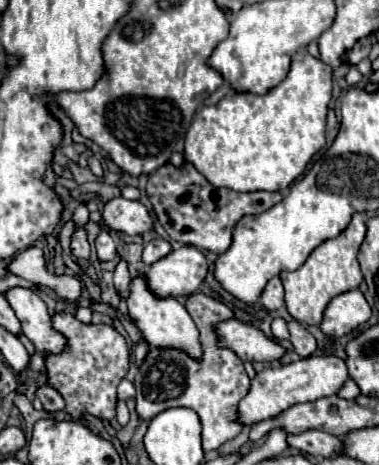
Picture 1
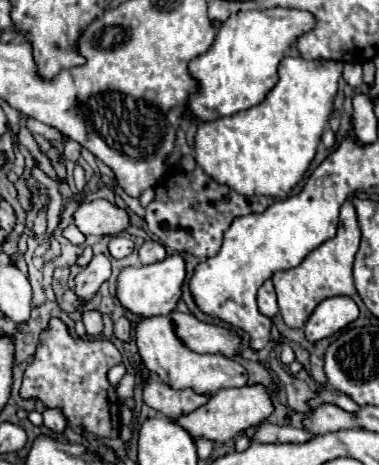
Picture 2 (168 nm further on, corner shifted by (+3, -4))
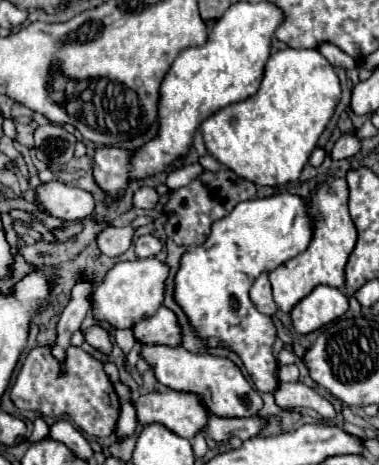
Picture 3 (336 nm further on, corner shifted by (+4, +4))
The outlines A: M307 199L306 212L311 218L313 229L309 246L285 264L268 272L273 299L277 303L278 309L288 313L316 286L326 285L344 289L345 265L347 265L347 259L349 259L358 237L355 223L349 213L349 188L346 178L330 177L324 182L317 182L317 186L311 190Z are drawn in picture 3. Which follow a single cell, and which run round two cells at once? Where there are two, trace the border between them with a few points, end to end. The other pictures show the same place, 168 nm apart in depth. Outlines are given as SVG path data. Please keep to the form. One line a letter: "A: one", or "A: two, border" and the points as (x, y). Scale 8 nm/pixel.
A: one

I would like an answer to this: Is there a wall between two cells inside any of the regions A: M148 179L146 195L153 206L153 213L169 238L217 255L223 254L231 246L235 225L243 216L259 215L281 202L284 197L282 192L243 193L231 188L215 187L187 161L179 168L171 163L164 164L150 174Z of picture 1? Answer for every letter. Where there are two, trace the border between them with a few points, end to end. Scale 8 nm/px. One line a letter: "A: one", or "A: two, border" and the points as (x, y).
A: one

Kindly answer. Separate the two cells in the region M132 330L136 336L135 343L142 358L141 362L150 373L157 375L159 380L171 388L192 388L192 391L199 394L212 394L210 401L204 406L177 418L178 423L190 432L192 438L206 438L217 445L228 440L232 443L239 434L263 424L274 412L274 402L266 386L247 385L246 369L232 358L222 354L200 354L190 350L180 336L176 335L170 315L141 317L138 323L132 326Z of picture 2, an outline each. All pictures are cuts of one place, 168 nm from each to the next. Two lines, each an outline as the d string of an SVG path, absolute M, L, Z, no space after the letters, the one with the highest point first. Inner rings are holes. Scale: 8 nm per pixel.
M170 315L141 317L138 323L132 326L132 330L135 333L135 343L145 368L171 388L177 390L192 388L192 391L207 395L224 388L247 385L247 371L236 360L222 354L200 354L185 346L180 336L176 335L176 328Z
M262 384L246 385L244 387L224 388L210 397L210 401L194 412L177 418L179 424L190 432L192 438L206 438L217 445L220 442L234 442L239 434L252 427L263 424L274 412L272 396Z

